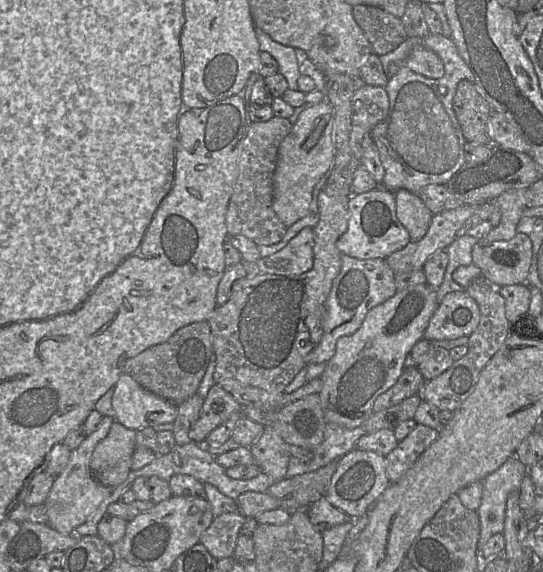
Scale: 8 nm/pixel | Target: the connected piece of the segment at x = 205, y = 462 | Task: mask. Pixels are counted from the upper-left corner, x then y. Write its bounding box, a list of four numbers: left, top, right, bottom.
[74,442,274,536]

